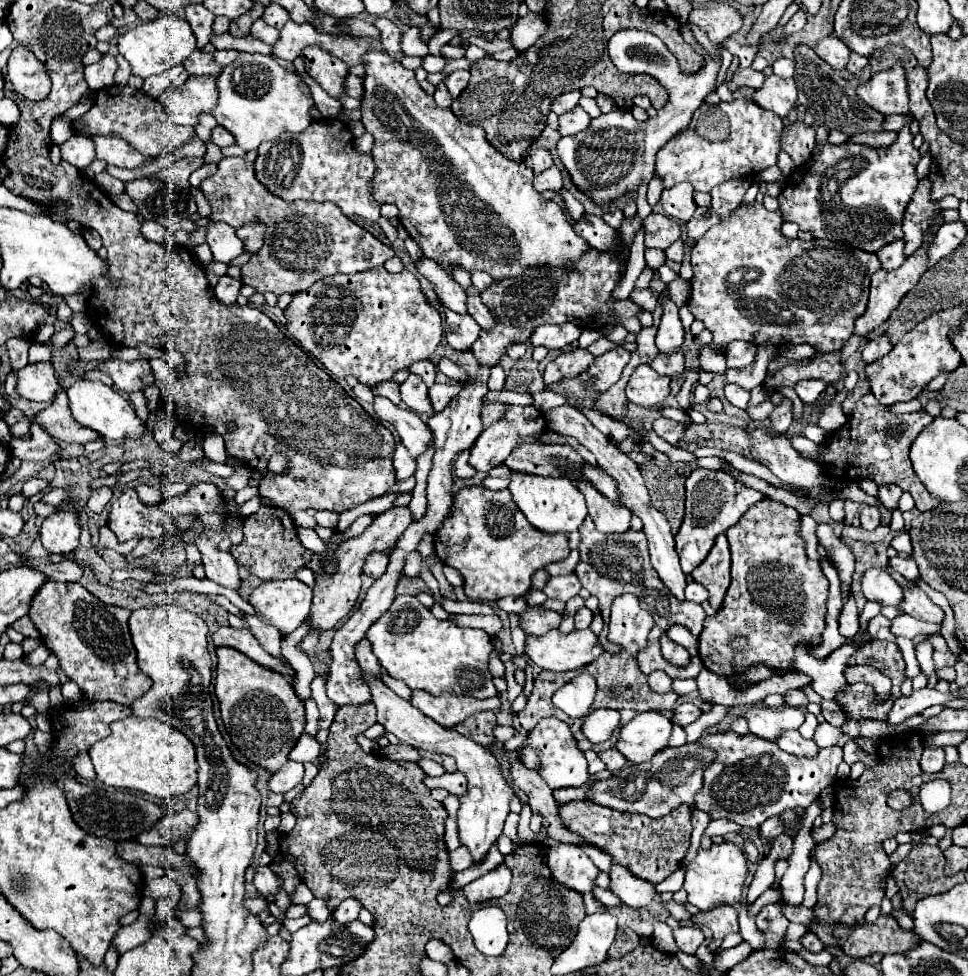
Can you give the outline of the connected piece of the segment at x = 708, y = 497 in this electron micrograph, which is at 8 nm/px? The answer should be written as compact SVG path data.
M709 469L693 471L685 481L685 493L687 493L685 517L681 529L675 535L675 549L679 553L683 573L689 575L707 557L707 553L715 543L715 537L719 533L725 533L731 525L735 525L741 519L741 515L751 505L761 501L765 495L741 483L733 483L733 479L725 475L725 471L709 471Z

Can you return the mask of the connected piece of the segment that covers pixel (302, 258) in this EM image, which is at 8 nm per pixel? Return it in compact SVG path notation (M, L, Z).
M223 157L217 163L217 173L205 179L199 189L211 205L211 219L223 221L235 229L245 223L265 225L263 247L251 255L241 267L243 285L251 285L259 293L299 293L315 281L335 273L359 273L383 265L395 257L395 251L355 225L341 213L335 203L281 201L269 193L255 177L255 165L243 157Z

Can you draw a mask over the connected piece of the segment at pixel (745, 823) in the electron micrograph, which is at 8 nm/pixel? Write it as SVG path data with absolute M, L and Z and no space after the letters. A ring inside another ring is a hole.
M725 731L701 737L699 743L713 749L715 759L705 769L703 787L695 795L695 807L709 813L711 819L725 817L741 827L759 827L765 819L785 809L809 807L815 795L835 781L837 765L843 761L843 751L837 745L819 749L817 759L799 759L753 733L737 735Z

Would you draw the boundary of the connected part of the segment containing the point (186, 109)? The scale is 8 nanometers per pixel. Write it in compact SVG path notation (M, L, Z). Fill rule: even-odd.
M189 77L181 87L161 93L159 103L173 123L195 127L199 113L211 113L217 105L217 77Z

